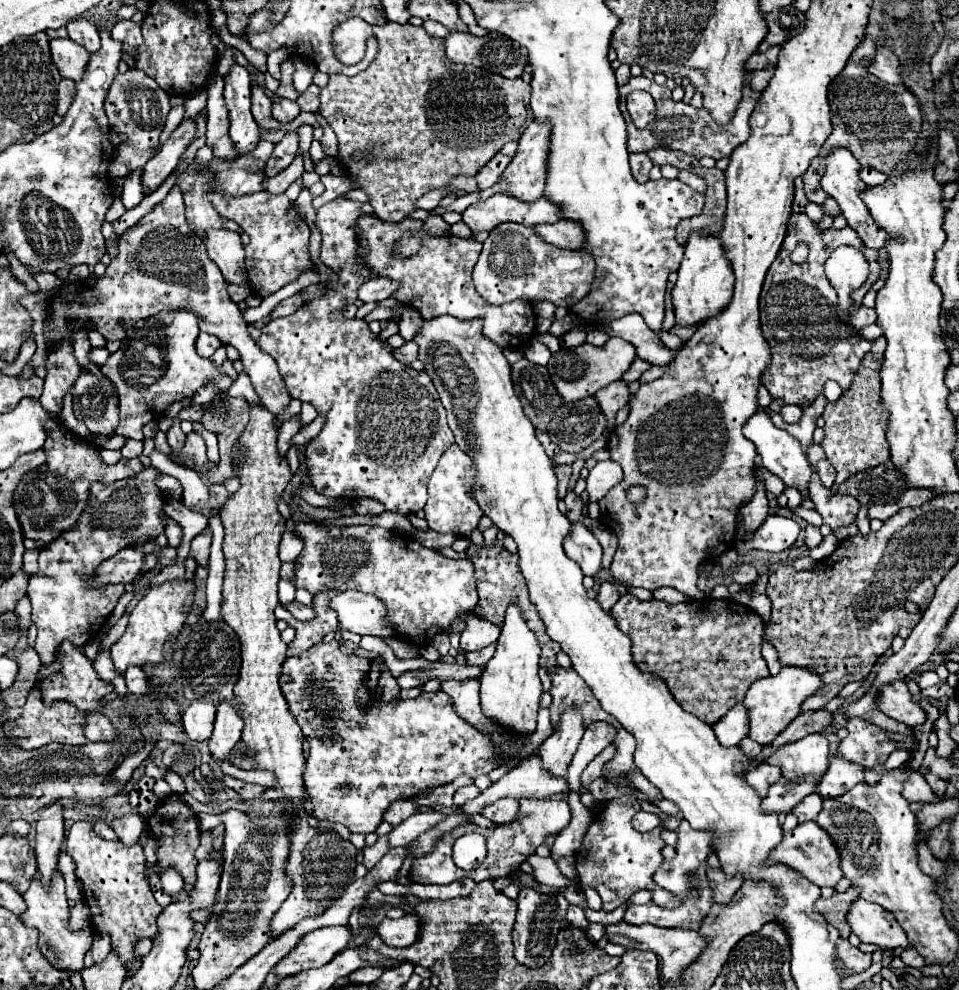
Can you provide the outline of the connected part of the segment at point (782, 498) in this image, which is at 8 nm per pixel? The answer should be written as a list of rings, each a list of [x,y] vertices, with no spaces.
[[[786,487],[784,493],[780,493],[776,497],[776,501],[778,501],[780,507],[790,507],[792,509],[792,507],[798,507],[802,503],[802,495],[800,495],[800,491],[794,491],[794,489]]]

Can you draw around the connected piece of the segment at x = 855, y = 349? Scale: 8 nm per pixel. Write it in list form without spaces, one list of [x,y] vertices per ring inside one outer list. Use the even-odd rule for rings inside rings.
[[[796,179],[796,197],[788,221],[788,233],[776,261],[766,273],[760,295],[760,323],[772,351],[772,365],[762,375],[762,385],[770,391],[772,399],[780,399],[784,405],[800,407],[812,405],[814,399],[824,393],[824,383],[830,379],[836,381],[844,391],[850,389],[862,357],[872,347],[872,341],[864,339],[856,329],[850,329],[844,323],[846,317],[838,313],[838,295],[824,275],[824,261],[840,245],[852,245],[866,255],[868,263],[872,263],[872,277],[866,281],[864,287],[852,293],[852,301],[858,301],[858,305],[862,305],[864,295],[880,277],[878,249],[868,249],[866,245],[862,245],[858,233],[850,227],[844,227],[836,233],[816,229],[804,213],[806,203],[808,199],[804,195],[802,179]],[[800,241],[808,243],[810,255],[806,263],[796,265],[790,261],[790,253]]]

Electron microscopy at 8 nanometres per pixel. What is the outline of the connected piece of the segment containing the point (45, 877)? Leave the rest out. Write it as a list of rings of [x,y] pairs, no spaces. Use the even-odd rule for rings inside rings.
[[[50,805],[48,809],[42,811],[42,817],[36,823],[36,857],[42,885],[50,885],[50,877],[58,871],[62,839],[64,839],[62,807]]]

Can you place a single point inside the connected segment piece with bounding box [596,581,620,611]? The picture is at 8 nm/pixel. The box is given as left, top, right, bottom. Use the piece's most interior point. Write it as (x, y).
(608, 594)

